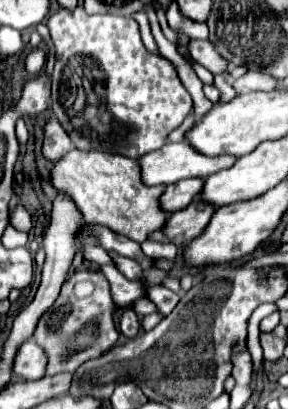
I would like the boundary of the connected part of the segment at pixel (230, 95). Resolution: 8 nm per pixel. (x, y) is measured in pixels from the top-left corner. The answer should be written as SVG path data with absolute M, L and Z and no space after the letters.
M215 76L215 88L221 92L217 104L223 104L223 102L229 102L229 100L235 98L235 90L233 90L233 86L231 86L229 82L225 82L223 76Z

